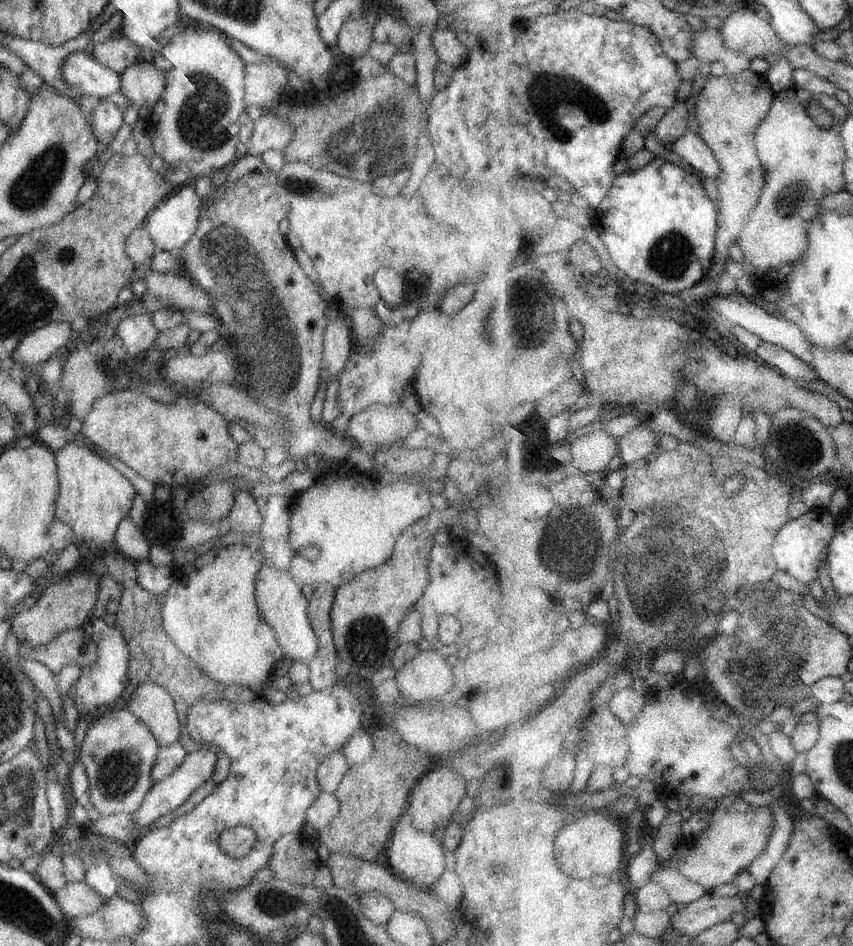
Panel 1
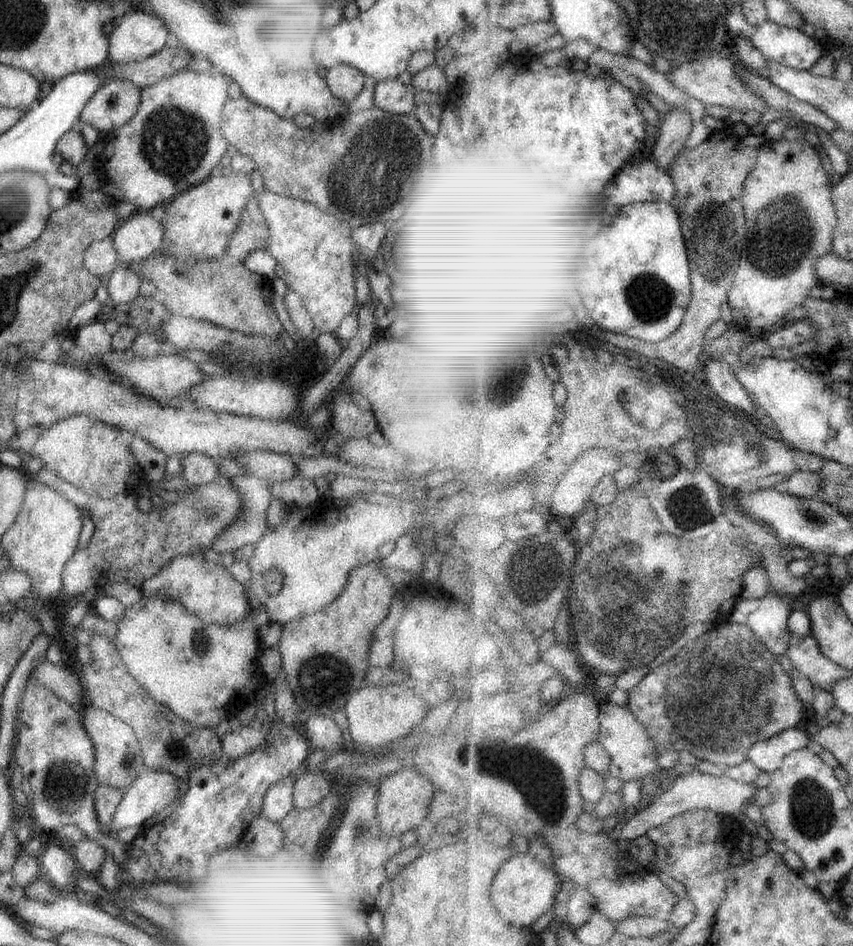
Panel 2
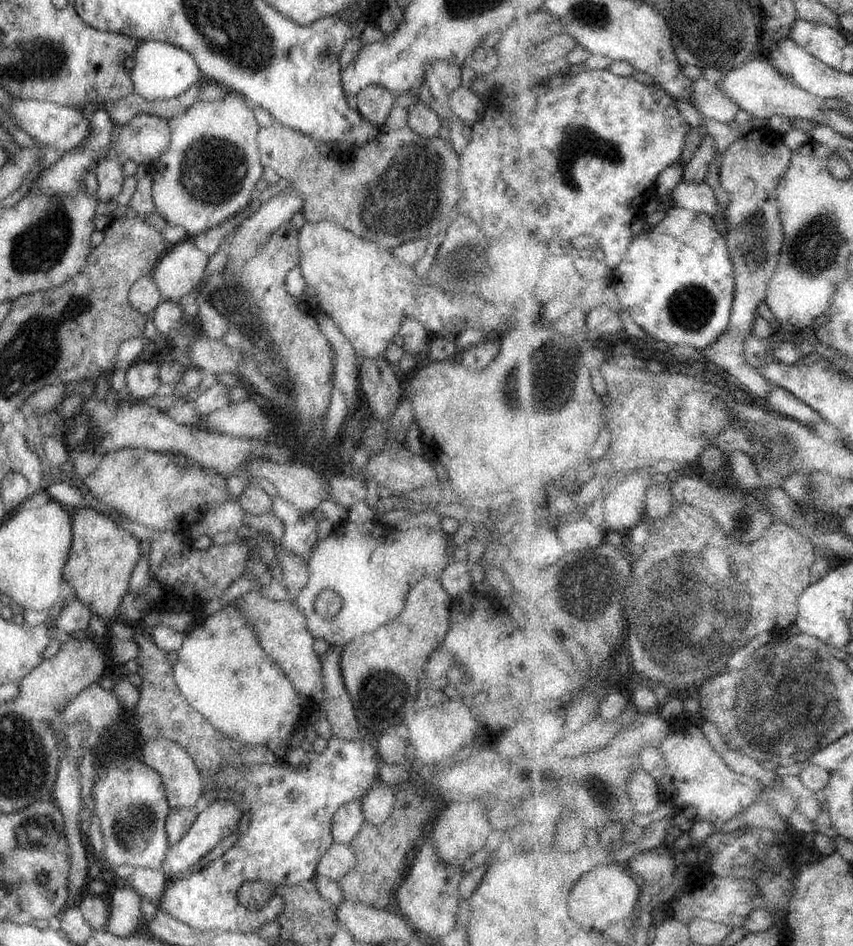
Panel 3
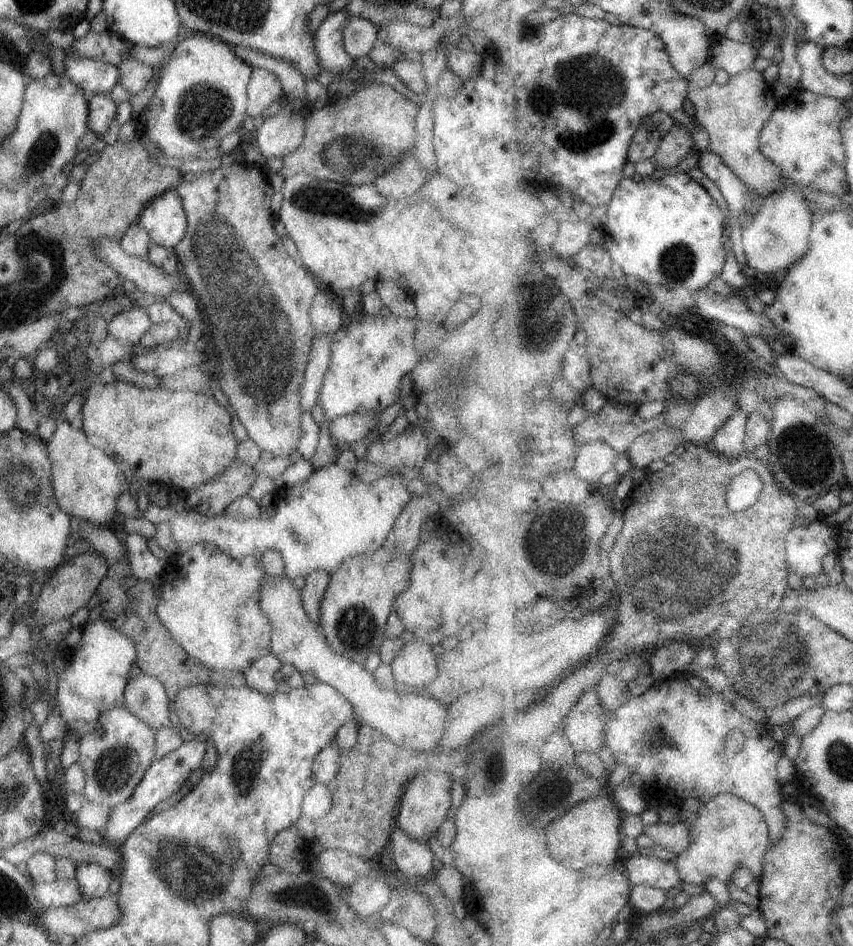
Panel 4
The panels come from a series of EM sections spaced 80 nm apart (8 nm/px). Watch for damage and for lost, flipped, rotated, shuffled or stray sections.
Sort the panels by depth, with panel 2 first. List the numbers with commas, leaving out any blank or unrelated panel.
2, 3, 1, 4

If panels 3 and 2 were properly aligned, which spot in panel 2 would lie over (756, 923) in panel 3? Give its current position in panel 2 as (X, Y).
(685, 918)

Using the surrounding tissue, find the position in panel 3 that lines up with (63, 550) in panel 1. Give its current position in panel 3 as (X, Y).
(76, 605)

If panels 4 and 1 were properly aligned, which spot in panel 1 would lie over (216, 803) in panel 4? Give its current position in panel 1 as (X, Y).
(223, 810)

